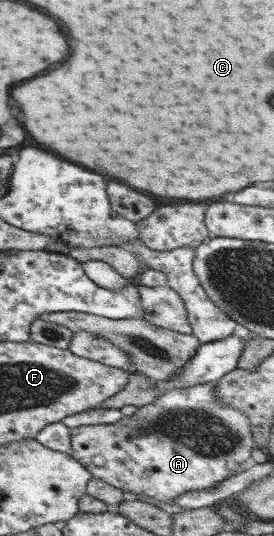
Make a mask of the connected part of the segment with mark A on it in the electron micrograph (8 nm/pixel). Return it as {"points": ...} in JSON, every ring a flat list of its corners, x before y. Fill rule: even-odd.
{"points":[[206,382,205,384,196,384,195,386,189,386,185,388,175,388,164,393,160,393,159,396,153,399,153,402,146,404,145,406,137,407,137,411,130,416,124,416,120,422,115,424,95,424,91,426,77,427,70,429,70,448,71,456,73,456,77,461,80,461,86,469,91,472,91,475,95,479,106,482,125,494,137,493,149,496,149,498,154,498,155,500,173,504,172,500,183,492,187,490,206,490,215,486,217,482,225,480,229,474,236,474,235,470,239,472,239,466,249,460,249,452,251,448,255,448,253,444,254,437,251,433,251,425,249,424,248,417,243,413,233,409,229,406,222,405,217,401,215,397,215,382]]}

